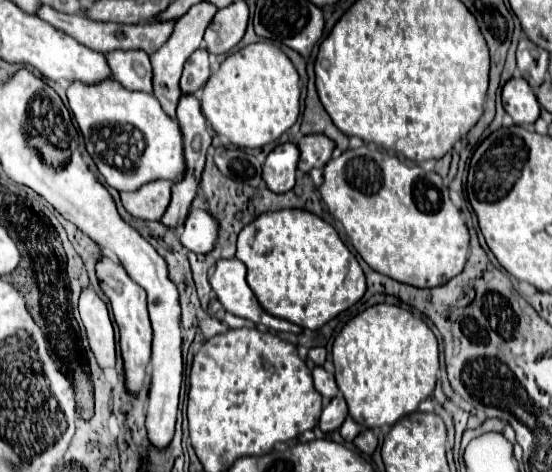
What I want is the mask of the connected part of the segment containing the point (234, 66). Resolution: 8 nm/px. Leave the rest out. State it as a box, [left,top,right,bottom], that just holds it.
[198,42,300,148]

